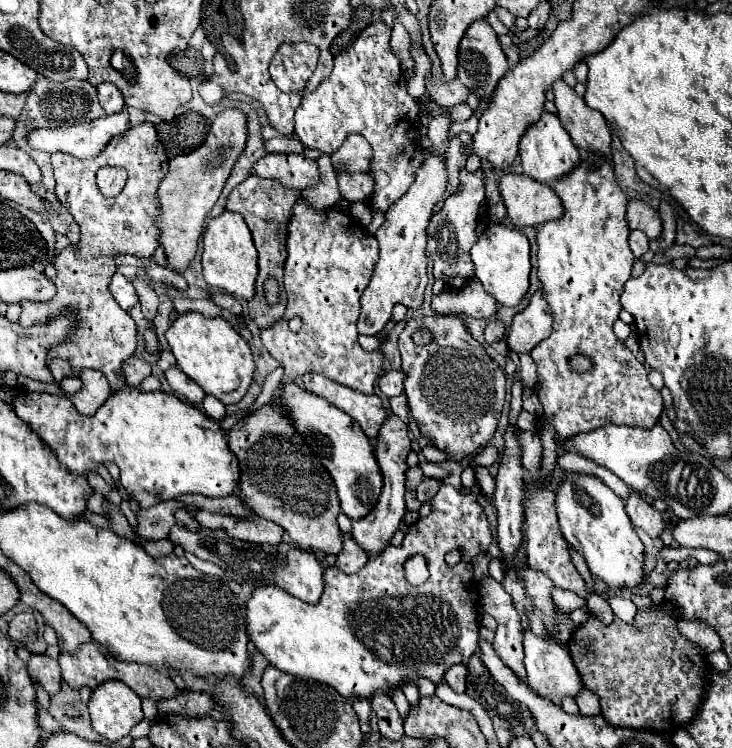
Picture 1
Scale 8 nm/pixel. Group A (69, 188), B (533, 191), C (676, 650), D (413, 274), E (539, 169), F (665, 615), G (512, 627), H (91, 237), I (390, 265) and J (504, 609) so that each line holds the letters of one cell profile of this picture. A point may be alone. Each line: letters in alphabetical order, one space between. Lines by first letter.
A H
B
C F
D I
E
G J

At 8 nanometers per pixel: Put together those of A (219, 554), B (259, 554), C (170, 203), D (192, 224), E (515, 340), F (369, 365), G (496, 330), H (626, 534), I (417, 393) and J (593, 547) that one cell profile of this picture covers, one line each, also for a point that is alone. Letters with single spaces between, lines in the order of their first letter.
A B
C D
E
F
G
H J
I

